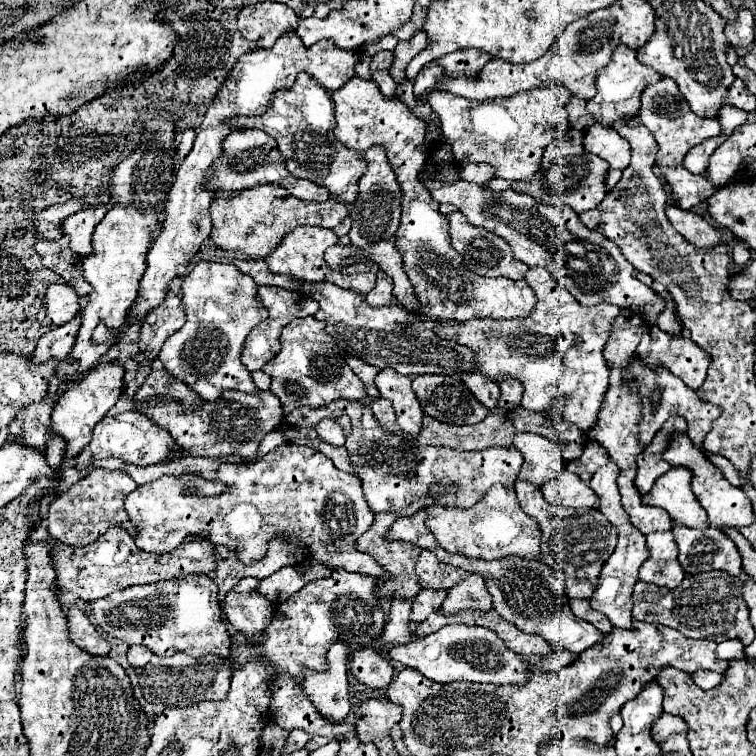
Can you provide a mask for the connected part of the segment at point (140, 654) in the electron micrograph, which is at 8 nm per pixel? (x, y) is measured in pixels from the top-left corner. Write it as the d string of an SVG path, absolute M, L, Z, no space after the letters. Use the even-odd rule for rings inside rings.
M129 646L129 652L127 652L127 660L131 666L135 668L141 668L145 664L149 664L149 660L153 658L153 652L145 646Z

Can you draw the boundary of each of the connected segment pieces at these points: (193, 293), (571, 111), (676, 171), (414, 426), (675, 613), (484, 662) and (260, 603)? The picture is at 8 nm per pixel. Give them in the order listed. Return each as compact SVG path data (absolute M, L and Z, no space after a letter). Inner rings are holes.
M197 262L195 268L185 276L183 280L183 308L187 314L187 322L183 324L181 330L171 334L161 352L159 360L169 370L175 378L185 380L203 400L215 400L221 390L241 390L241 392L255 392L257 386L253 384L249 370L241 364L241 350L243 350L243 340L251 332L253 326L263 322L267 318L267 308L263 306L259 294L257 294L257 284L249 274L243 274L237 270L233 264L217 264L217 262Z
M585 100L569 102L569 104L567 104L567 114L569 114L569 122L571 122L571 126L573 126L573 128L585 130L585 128L589 128L589 126L593 126L593 124L595 124L593 116L589 116L589 114L587 114L585 104L587 104Z
M659 166L659 170L671 186L673 202L683 210L691 210L699 200L707 200L707 196L715 192L715 186L709 184L705 174L691 174L685 166Z
M385 368L377 374L375 386L379 388L381 396L393 402L395 414L397 414L397 426L411 438L419 438L421 434L421 420L423 410L421 404L411 390L411 378L405 374L395 372L393 368Z
M705 572L695 576L685 576L677 588L659 588L649 582L637 582L633 588L633 618L659 622L669 628L679 630L693 640L731 640L739 638L749 644L755 638L755 630L749 622L749 608L743 600L743 582L727 572Z
M445 626L439 632L429 636L417 638L413 636L407 644L397 644L385 648L391 660L401 662L403 666L415 668L423 672L429 680L435 682L455 682L455 680L469 680L469 682L493 682L493 684L525 684L529 664L523 662L513 650L509 650L501 638L481 626Z
M241 578L219 606L237 630L245 632L249 640L257 644L263 640L263 630L269 626L269 620L276 611L275 605L259 594L257 578Z

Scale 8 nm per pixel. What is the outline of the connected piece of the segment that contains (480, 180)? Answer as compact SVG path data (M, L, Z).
M487 163L463 164L459 167L460 176L463 180L484 185L491 178L494 178L495 169Z

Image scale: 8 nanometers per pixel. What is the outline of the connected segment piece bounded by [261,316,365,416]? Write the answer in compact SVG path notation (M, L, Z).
M313 316L297 318L283 328L281 352L261 370L271 376L271 392L281 400L285 416L299 406L321 408L333 400L359 400L365 396L361 380L345 360L345 352L335 344L333 336L325 332L325 324Z

